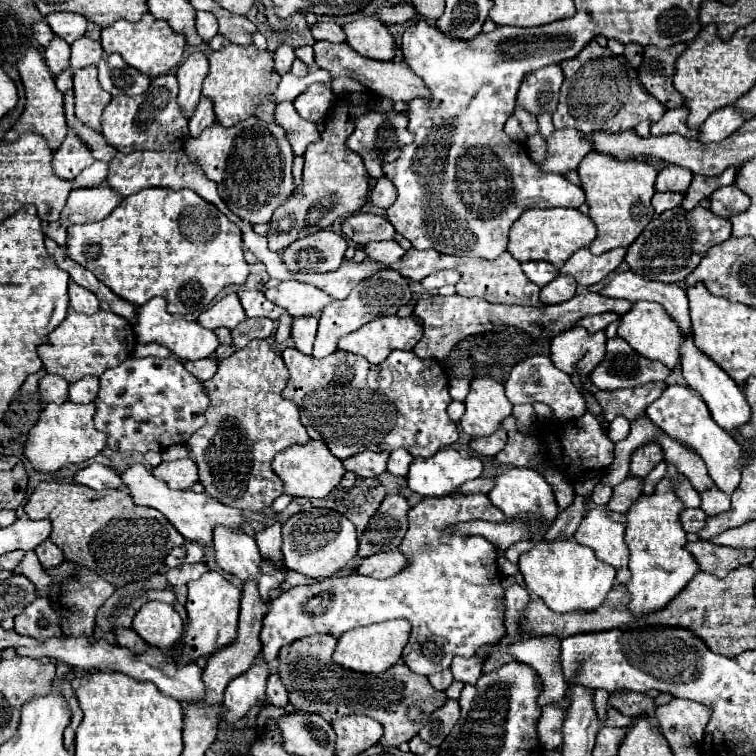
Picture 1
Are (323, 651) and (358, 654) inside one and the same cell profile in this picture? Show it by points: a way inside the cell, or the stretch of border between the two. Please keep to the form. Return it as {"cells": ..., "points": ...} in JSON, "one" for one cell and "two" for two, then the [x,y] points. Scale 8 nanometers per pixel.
{"cells":"two","points":[[338,640],[335,652],[333,653],[335,663],[356,672],[380,675],[402,660]]}

